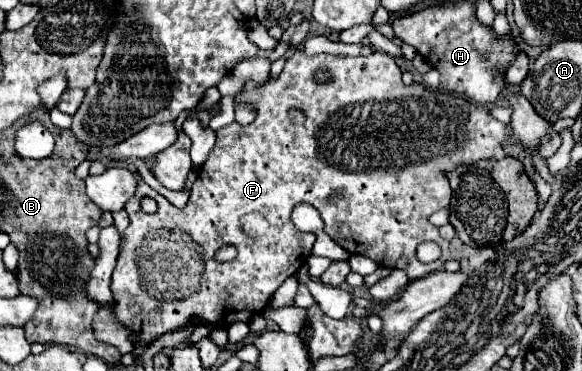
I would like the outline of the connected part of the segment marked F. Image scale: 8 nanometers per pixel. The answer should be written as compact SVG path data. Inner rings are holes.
M298 49L284 65L284 71L278 79L274 81L268 81L266 85L262 87L256 87L252 81L246 83L246 89L236 95L236 105L242 103L242 101L250 101L250 103L256 103L258 105L258 117L252 125L238 125L238 123L232 123L232 125L226 125L222 127L220 131L216 131L216 145L214 149L210 151L210 157L206 159L206 163L198 169L198 179L192 187L192 195L186 203L184 209L178 209L174 207L172 203L168 203L162 195L158 195L152 187L148 187L142 179L140 179L140 185L138 185L138 191L134 193L134 197L126 203L126 213L130 217L130 225L124 233L124 241L122 241L122 249L120 249L120 255L118 255L118 263L112 271L112 283L110 283L110 289L112 289L112 295L114 295L114 317L116 321L126 327L130 333L132 333L132 341L134 343L146 343L150 345L154 339L158 339L160 335L168 333L168 331L176 331L184 325L194 325L194 323L202 323L202 325L212 325L212 327L224 327L228 329L232 323L238 323L238 321L244 321L248 323L254 315L262 313L270 301L270 297L274 295L274 291L290 277L290 275L296 275L298 269L306 263L306 259L310 257L312 253L312 247L314 247L314 241L316 241L316 233L302 233L294 227L292 223L292 211L298 203L308 203L312 207L316 207L320 211L320 217L324 221L324 233L334 241L338 243L340 247L344 247L348 253L352 255L364 255L364 257L370 257L372 261L376 261L378 265L382 267L390 267L390 269L402 269L406 271L406 275L410 279L420 279L428 273L434 273L438 269L442 269L442 265L446 263L448 259L448 241L444 241L440 235L438 235L438 227L434 227L428 217L438 211L438 209L444 209L450 205L450 185L448 185L448 179L442 175L442 169L456 169L460 165L472 165L480 159L490 159L494 157L494 149L504 145L508 141L508 133L506 133L506 125L502 125L500 121L492 119L488 115L488 109L482 107L482 105L476 105L476 103L470 103L462 97L456 97L456 95L450 95L450 93L442 93L442 91L432 91L428 89L426 85L422 83L412 83L412 85L404 85L402 83L402 71L398 69L398 65L394 63L394 57L382 53L382 51L374 51L372 55L368 57L338 57L338 55L314 55L314 57L308 57L302 49ZM324 67L326 71L332 73L332 81L330 83L316 83L314 81L314 73ZM290 109L298 109L306 115L306 121L304 123L292 123L292 117L290 117ZM332 195L342 195L338 201L330 201ZM144 197L152 197L156 203L158 203L158 209L156 213L144 213L140 203ZM424 241L436 241L440 247L442 247L442 257L434 263L420 263L416 259L416 245L424 243ZM222 245L234 245L236 251L238 251L238 257L240 259L232 259L228 263L218 263L216 261L216 251L222 247ZM212 263L212 275L206 275L206 269L210 267Z

